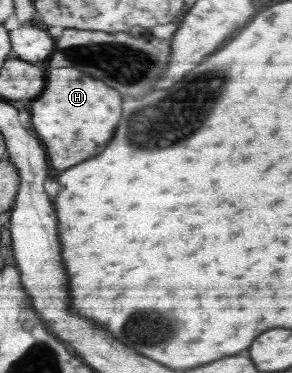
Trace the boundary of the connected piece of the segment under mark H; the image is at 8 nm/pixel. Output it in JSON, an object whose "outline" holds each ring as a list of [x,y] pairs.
{"outline":[[[54,68],[42,96],[32,104],[32,128],[44,142],[50,164],[66,170],[100,154],[120,122],[120,104],[120,94],[100,80],[82,76],[78,68]]]}

